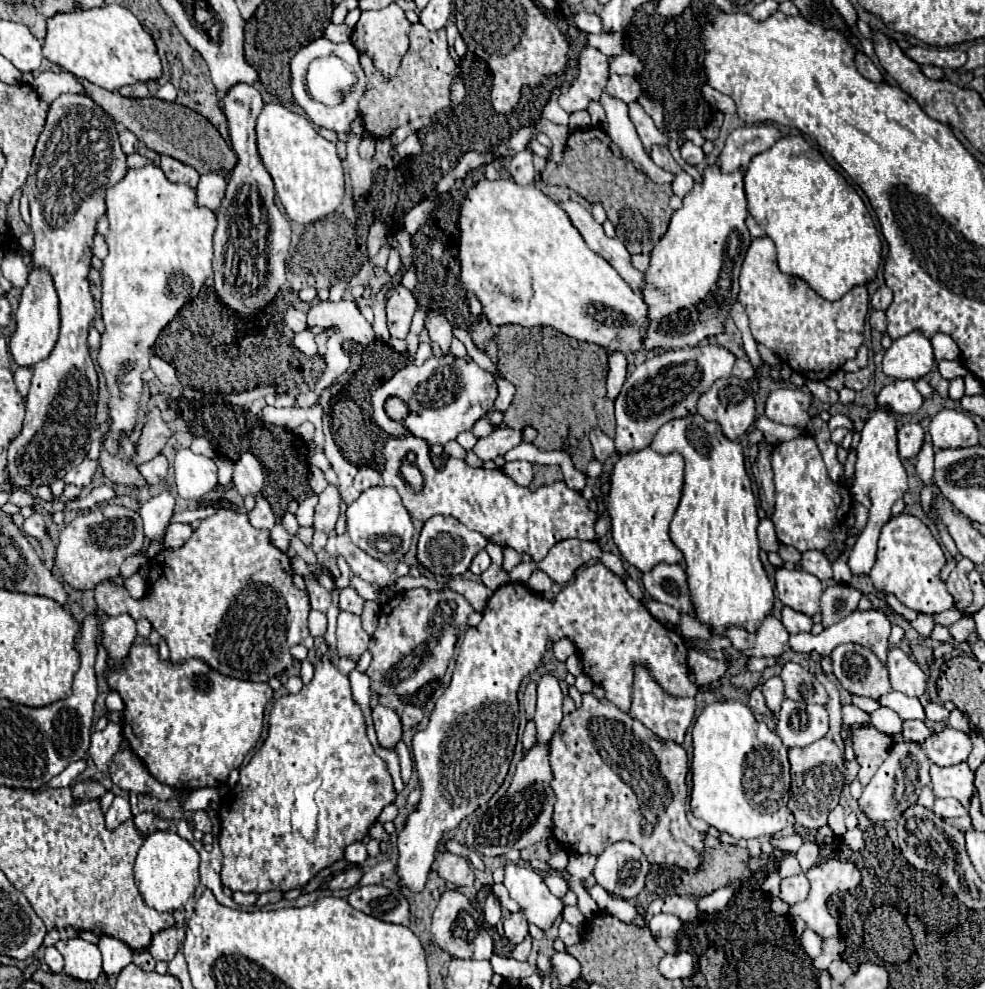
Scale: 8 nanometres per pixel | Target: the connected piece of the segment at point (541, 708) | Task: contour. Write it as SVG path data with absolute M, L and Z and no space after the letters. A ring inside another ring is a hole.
M544 673L538 681L538 703L536 703L536 729L538 741L550 741L562 721L562 691L558 679L552 673Z

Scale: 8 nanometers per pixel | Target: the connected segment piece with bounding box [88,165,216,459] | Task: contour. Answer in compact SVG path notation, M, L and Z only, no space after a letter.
M144 165L140 169L128 169L126 177L106 191L106 217L110 231L106 235L108 255L102 259L102 299L100 311L104 319L104 333L100 339L98 365L106 377L108 389L108 423L110 429L102 439L92 443L88 453L90 459L98 459L100 447L116 455L120 451L120 441L128 437L136 425L140 397L144 393L142 371L150 369L152 345L156 343L162 329L176 317L176 313L192 301L206 277L212 273L212 235L216 229L216 217L210 209L196 207L196 191L188 185L170 183L160 167Z

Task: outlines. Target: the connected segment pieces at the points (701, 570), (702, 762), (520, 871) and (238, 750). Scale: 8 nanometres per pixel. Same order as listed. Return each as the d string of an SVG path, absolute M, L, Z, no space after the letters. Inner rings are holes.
M696 413L662 425L650 447L662 455L678 451L686 461L684 493L670 523L670 539L684 555L696 619L718 637L726 637L730 625L750 633L758 631L758 623L772 613L774 591L758 555L756 529L760 519L744 469L742 445L726 439L716 423Z
M736 699L714 701L696 717L690 811L736 839L770 837L786 827L790 763L778 735Z
M508 863L504 877L504 887L510 899L518 901L530 923L540 929L548 929L552 921L562 913L562 901L554 897L542 883L542 875L530 867Z
M138 645L130 647L130 653L120 669L108 671L108 689L118 691L124 701L122 711L122 737L136 757L146 765L150 775L176 791L194 791L202 787L220 787L228 781L232 769L238 769L250 749L256 745L262 733L264 707L272 697L268 683L254 683L222 675L208 667L200 659L188 659L182 663L162 661L158 647Z

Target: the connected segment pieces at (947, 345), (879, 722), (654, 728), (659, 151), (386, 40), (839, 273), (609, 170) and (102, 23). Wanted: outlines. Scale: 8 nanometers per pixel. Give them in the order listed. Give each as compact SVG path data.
M938 333L938 335L932 337L932 347L934 347L936 361L942 361L942 359L958 359L960 357L958 345L952 341L952 337L948 337L944 333Z
M888 707L876 709L870 717L872 717L870 725L872 725L874 729L882 731L882 733L892 735L892 733L898 733L898 731L902 729L902 719L900 719L892 709L888 709Z
M634 663L634 687L632 687L632 705L628 715L632 719L638 719L644 723L652 733L656 733L660 739L672 739L676 743L684 741L686 729L692 725L696 703L692 697L674 697L666 693L650 675L650 669L646 663Z
M654 145L650 149L650 157L652 157L652 161L656 165L660 165L666 171L672 171L672 173L678 173L680 171L680 165L672 159L672 155L670 155L670 151L668 151L666 145Z
M390 3L384 9L378 11L362 11L360 21L356 23L354 31L352 31L352 43L358 51L366 51L374 65L382 71L382 75L386 79L392 79L396 75L396 69L404 57L404 53L408 51L408 33L410 33L412 23L406 19L404 11L396 5Z
M794 135L776 141L774 147L756 155L744 175L748 211L756 223L774 241L778 251L778 267L786 275L794 275L810 285L822 299L838 301L852 287L864 285L876 277L882 259L882 241L858 193L850 191L844 177L834 171L818 151Z
M598 127L570 133L564 147L564 163L558 167L548 161L542 177L548 185L566 185L590 203L600 201L608 213L608 219L616 227L618 239L632 255L650 253L668 229L672 217L672 209L668 205L672 187L650 181L630 161L622 159L620 151L614 147L614 143L610 143L610 137Z
M104 5L90 11L76 9L50 17L42 53L56 67L108 91L162 77L160 57L150 33L146 33L138 19L120 5Z

